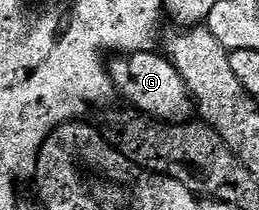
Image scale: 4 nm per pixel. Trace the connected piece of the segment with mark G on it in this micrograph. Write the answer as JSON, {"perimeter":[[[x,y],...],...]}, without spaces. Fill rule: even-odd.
{"perimeter":[[[158,51],[132,52],[120,55],[110,61],[109,71],[111,82],[116,93],[124,96],[130,107],[140,111],[144,116],[152,116],[155,120],[164,122],[183,122],[192,115],[193,101],[187,91],[183,79],[166,55]]]}

